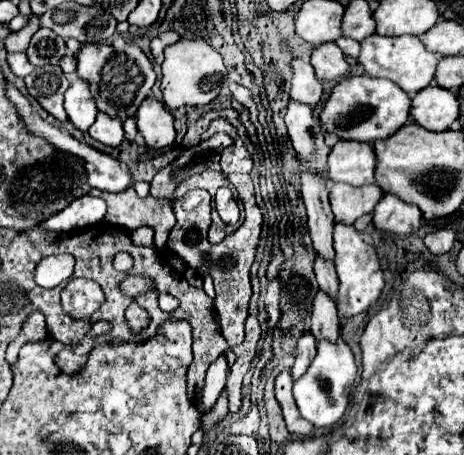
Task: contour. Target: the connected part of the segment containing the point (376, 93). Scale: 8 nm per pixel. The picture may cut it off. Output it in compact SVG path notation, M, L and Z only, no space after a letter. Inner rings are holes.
M346 75L342 77L328 103L320 113L320 123L326 133L336 133L340 139L374 143L394 135L410 115L410 97L390 79L372 79L368 75Z

